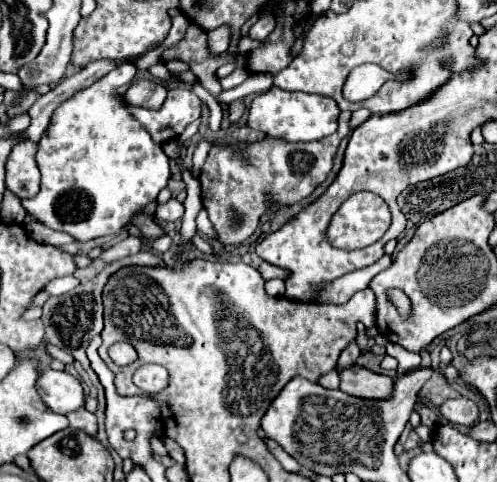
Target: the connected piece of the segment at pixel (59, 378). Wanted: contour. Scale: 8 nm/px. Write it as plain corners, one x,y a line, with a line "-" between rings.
46,369
38,379
38,393
42,401
56,413
68,415
84,407
84,389
80,379
66,371

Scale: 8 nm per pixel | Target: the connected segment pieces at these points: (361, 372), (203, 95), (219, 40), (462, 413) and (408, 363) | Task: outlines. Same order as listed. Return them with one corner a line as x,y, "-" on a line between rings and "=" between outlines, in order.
360,365
344,367
338,373
340,373
340,389
344,393
350,393
350,395
362,397
362,399
388,397
388,393
392,391
392,385
394,385
392,377
374,373
=
198,83
196,87
194,87
194,93
208,105
208,109
210,109
210,119
208,119
208,127
210,127
210,131
220,131
220,121
222,121
222,109
220,109
220,105
218,105
218,101
206,91
206,89
202,89
202,85
=
228,29
208,31
208,51
212,55
222,55
228,49
=
466,397
450,399
450,401
442,403
440,413
450,423
456,423
456,425
462,425
462,427
472,427
478,421
478,407
=
388,343
388,345
386,345
386,353
398,360
398,368
396,369
394,379
398,379
398,377
402,377
404,373
410,373
412,369
418,369
418,367
420,367
420,355
404,349
402,345

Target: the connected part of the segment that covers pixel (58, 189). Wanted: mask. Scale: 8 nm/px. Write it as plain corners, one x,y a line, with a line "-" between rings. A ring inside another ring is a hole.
134,65
116,67
112,73
96,81
90,89
76,93
72,99
64,101
52,113
52,121
44,131
44,137
40,139
36,151
36,163
42,173
40,193
28,201
22,201
26,211
32,213
40,223
58,231
66,231
78,241
114,235
130,221
136,211
154,201
158,193
168,185
170,163
166,153
162,151
162,145
154,143
144,127
140,127
140,123
130,117
130,113
116,99
118,89
132,83
134,75

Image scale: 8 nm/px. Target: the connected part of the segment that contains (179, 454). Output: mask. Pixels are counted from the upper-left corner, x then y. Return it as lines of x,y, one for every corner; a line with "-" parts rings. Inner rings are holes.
164,437
162,439
164,441
164,445
166,445
166,449
168,449
168,455
178,463
178,465
184,465
186,463
186,457
184,457
184,451
182,451
182,447
174,441
174,439
170,439
170,437

